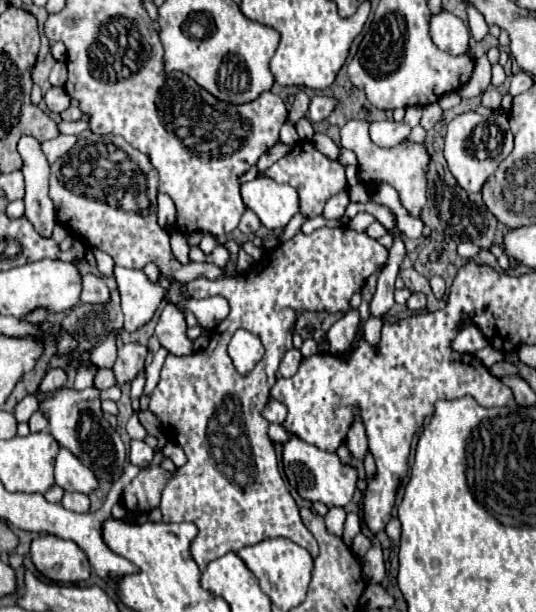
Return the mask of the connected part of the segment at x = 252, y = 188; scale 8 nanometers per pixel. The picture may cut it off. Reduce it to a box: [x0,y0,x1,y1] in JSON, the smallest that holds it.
[242,177,300,231]

